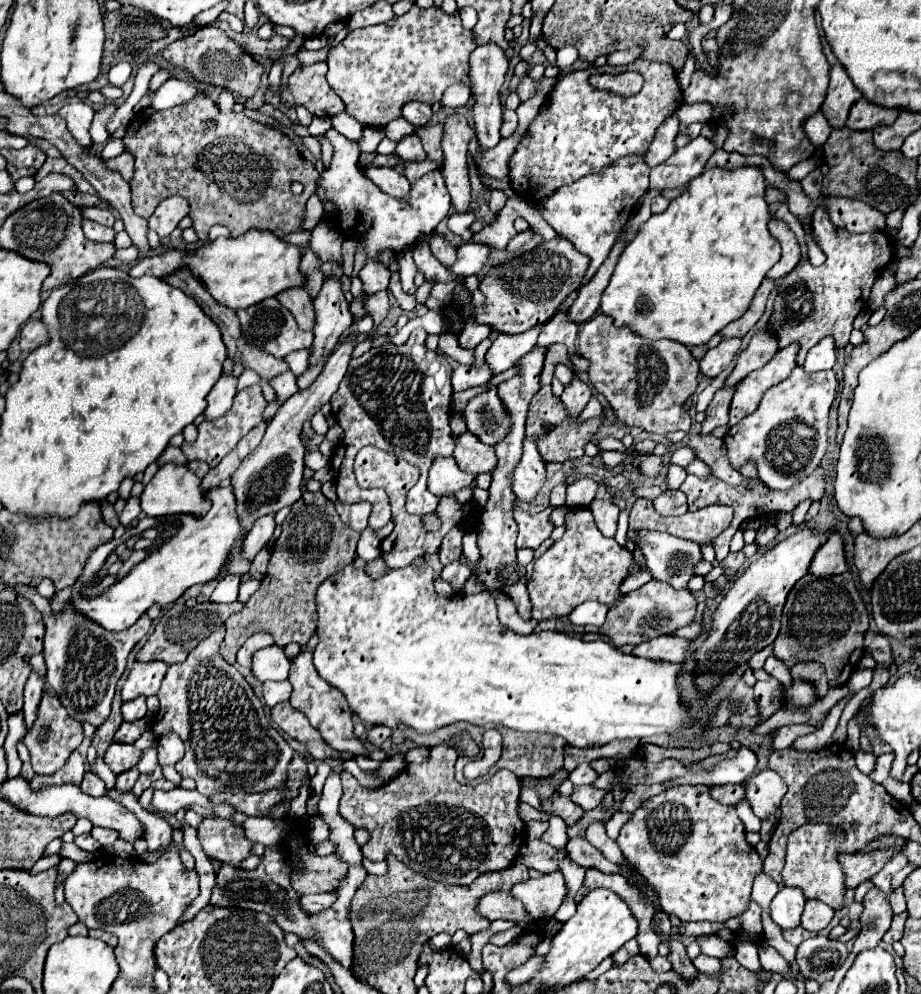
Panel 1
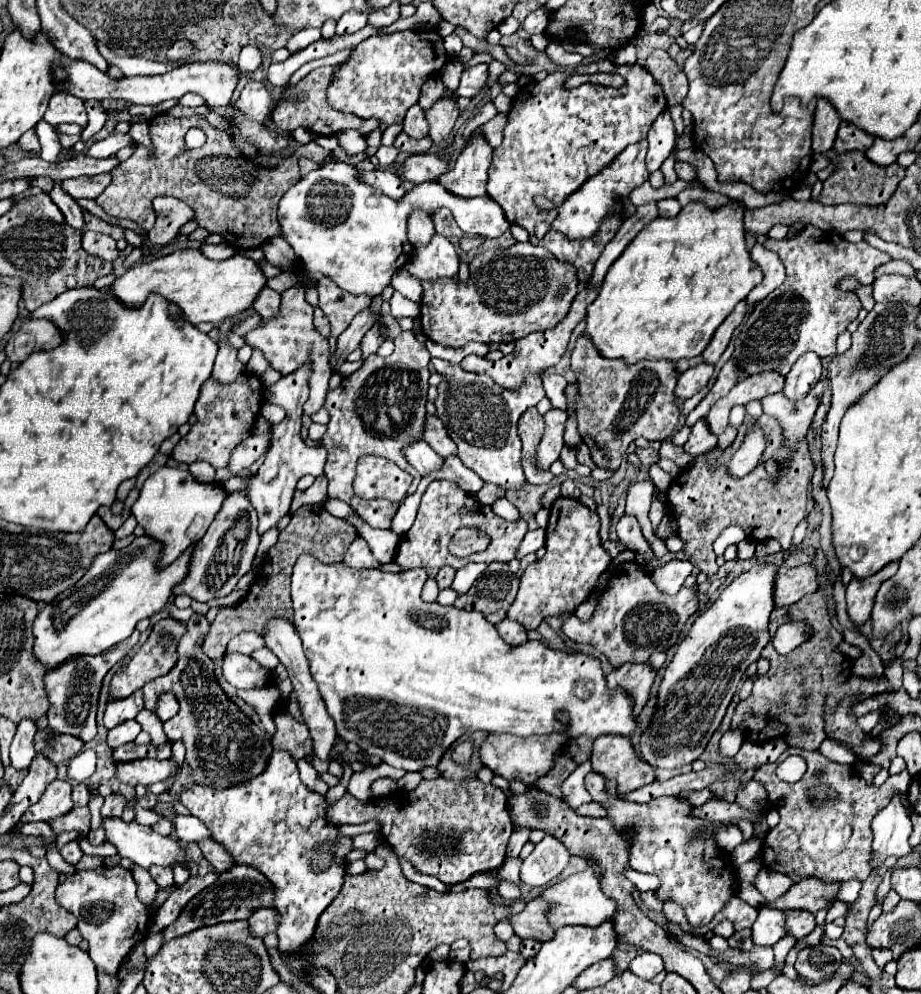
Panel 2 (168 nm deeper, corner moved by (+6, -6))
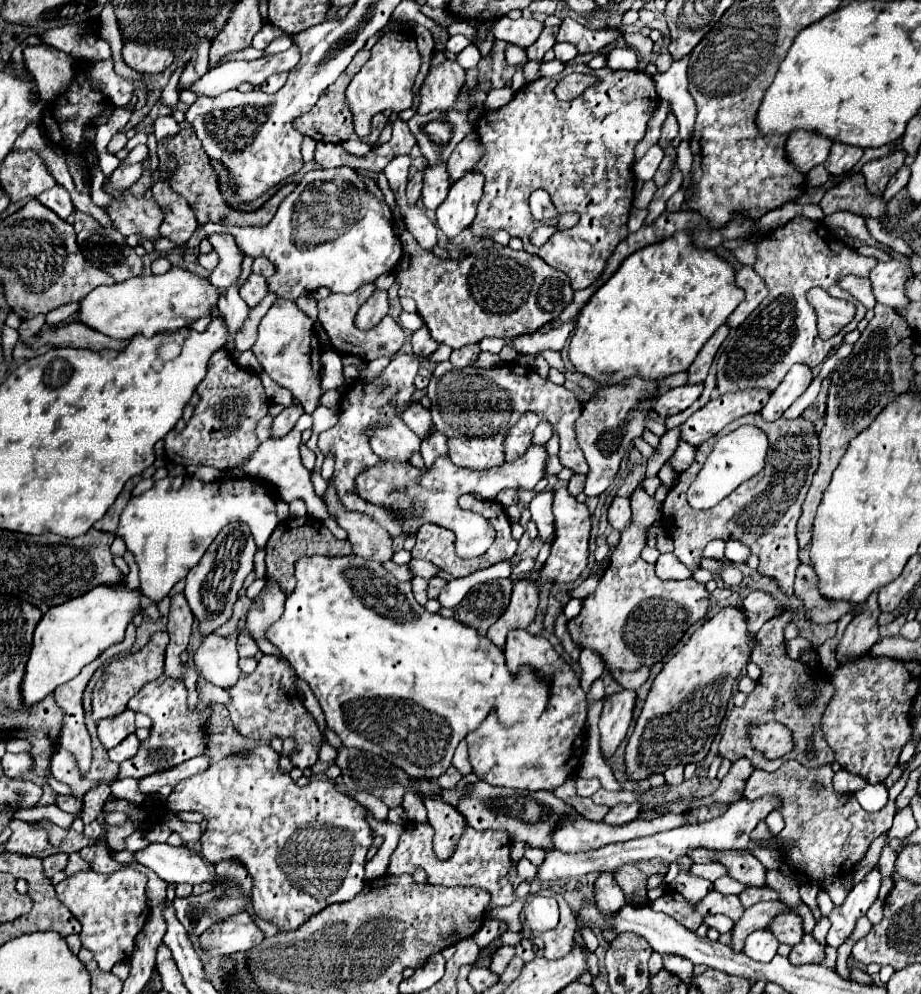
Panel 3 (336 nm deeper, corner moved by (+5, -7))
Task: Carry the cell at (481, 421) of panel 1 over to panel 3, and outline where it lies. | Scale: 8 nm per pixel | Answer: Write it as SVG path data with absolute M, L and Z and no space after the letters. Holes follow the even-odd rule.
M443 361L433 371L427 397L431 399L435 429L447 435L449 459L459 467L483 471L505 463L505 435L509 433L509 427L517 423L523 411L535 411L539 415L545 415L557 429L561 463L575 473L587 473L589 469L585 457L581 455L581 449L577 447L575 435L575 421L581 415L581 403L577 401L573 391L543 381L533 367L507 363L495 369L459 369L449 361Z

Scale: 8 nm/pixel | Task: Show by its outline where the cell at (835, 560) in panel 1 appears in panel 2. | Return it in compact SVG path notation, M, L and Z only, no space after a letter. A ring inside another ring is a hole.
M810 564L798 568L780 566L774 580L774 608L790 606L798 602L802 596L818 590L816 570Z

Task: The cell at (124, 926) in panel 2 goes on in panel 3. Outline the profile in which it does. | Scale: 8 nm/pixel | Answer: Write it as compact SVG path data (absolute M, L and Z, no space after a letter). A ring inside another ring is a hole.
M119 869L113 873L79 871L65 881L61 881L55 891L57 899L79 919L83 925L79 937L83 947L93 951L95 961L101 971L111 971L119 961L127 961L135 947L135 937L139 935L147 915L149 905L145 899L147 877L133 869Z

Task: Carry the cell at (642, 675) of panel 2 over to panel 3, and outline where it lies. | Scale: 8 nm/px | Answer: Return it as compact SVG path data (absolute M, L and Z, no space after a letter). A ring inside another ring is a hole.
M621 689L615 695L603 699L603 713L599 719L601 751L605 757L613 755L619 743L625 739L627 729L633 721L637 693L633 689Z

